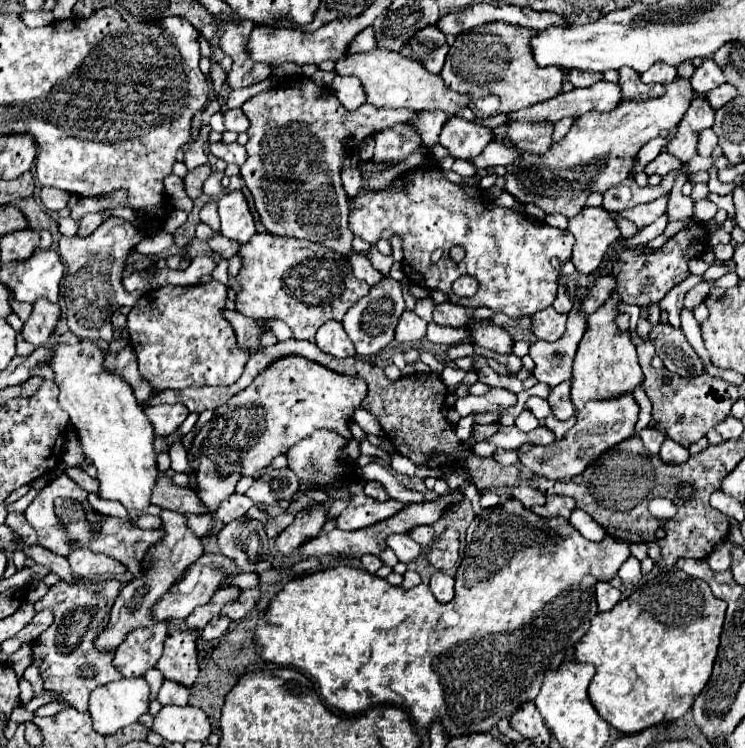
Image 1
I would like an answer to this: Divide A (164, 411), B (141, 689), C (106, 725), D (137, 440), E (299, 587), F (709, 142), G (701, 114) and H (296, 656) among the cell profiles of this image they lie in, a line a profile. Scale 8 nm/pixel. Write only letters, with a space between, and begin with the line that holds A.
A
B C
D
E H
F
G

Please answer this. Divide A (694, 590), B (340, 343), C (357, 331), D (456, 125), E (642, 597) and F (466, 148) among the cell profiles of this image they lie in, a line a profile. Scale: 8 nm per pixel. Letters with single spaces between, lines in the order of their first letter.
A E
B
C
D F

